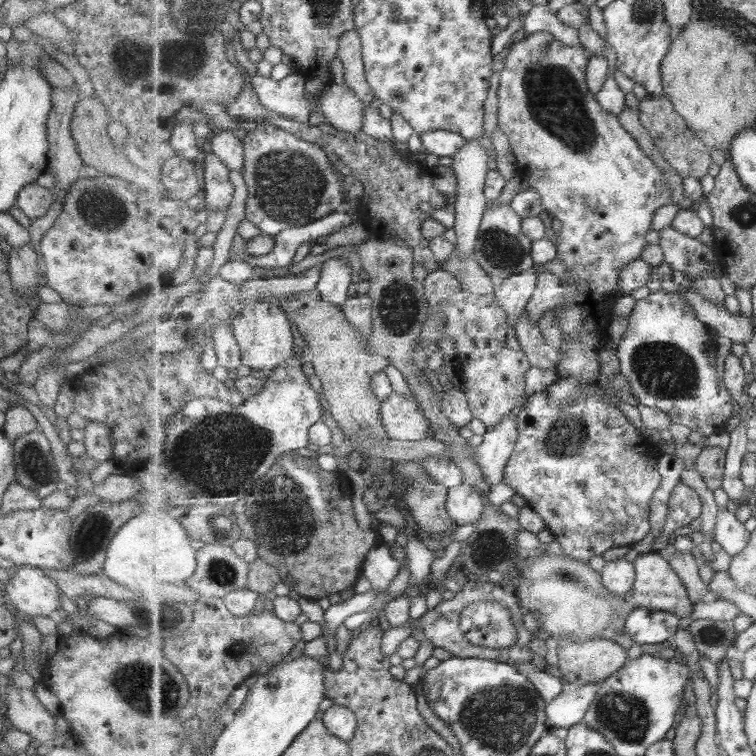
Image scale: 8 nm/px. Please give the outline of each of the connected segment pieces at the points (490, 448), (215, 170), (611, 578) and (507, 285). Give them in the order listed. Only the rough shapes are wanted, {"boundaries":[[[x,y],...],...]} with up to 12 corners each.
{"boundaries":[[[518,415],[485,432],[477,463],[487,484],[503,483],[520,435]],[[217,154],[205,156],[203,205],[226,212],[235,196],[230,168]],[[607,561],[601,573],[607,590],[621,597],[636,581],[634,563]],[[535,268],[497,283],[499,304],[515,328],[537,290]]]}

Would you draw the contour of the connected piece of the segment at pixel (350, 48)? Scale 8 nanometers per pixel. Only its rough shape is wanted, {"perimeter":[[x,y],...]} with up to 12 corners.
{"perimeter":[[356,31],[340,38],[337,54],[344,82],[367,105],[376,99],[367,80],[362,40]]}

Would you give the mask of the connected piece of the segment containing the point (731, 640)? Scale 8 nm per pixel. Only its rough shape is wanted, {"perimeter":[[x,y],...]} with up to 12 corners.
{"perimeter":[[696,619],[688,630],[701,656],[719,664],[736,636],[731,622]]}

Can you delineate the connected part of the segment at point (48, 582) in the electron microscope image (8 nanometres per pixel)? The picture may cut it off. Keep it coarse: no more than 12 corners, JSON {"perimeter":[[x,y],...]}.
{"perimeter":[[15,567],[5,593],[30,617],[54,616],[61,591],[43,569]]}

